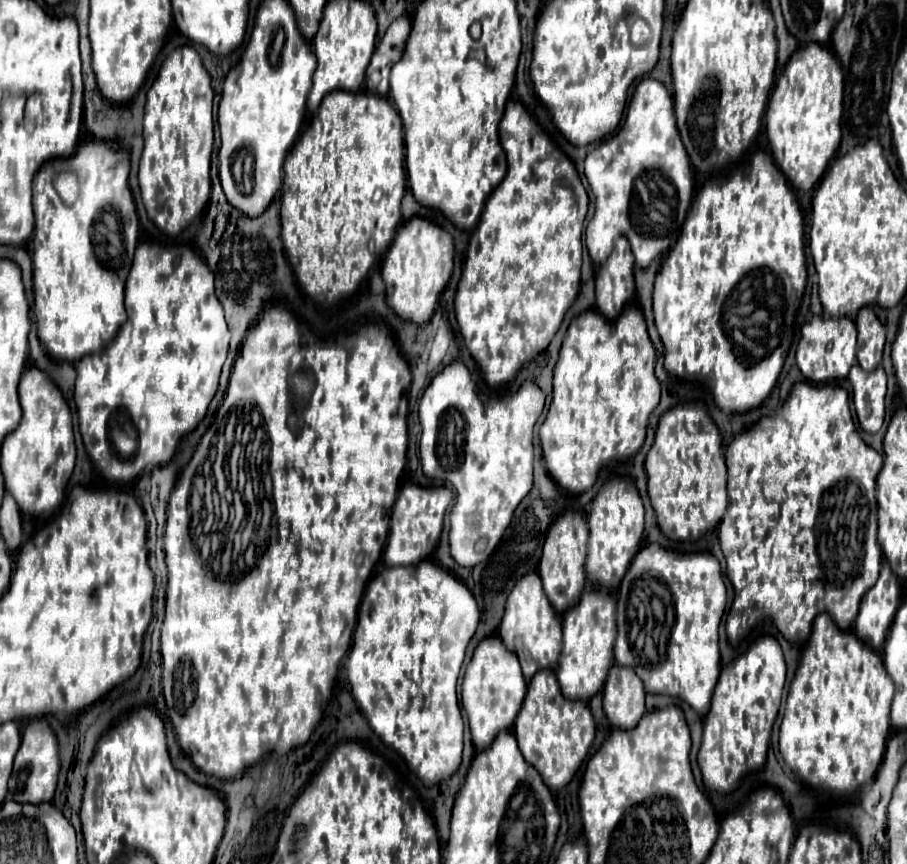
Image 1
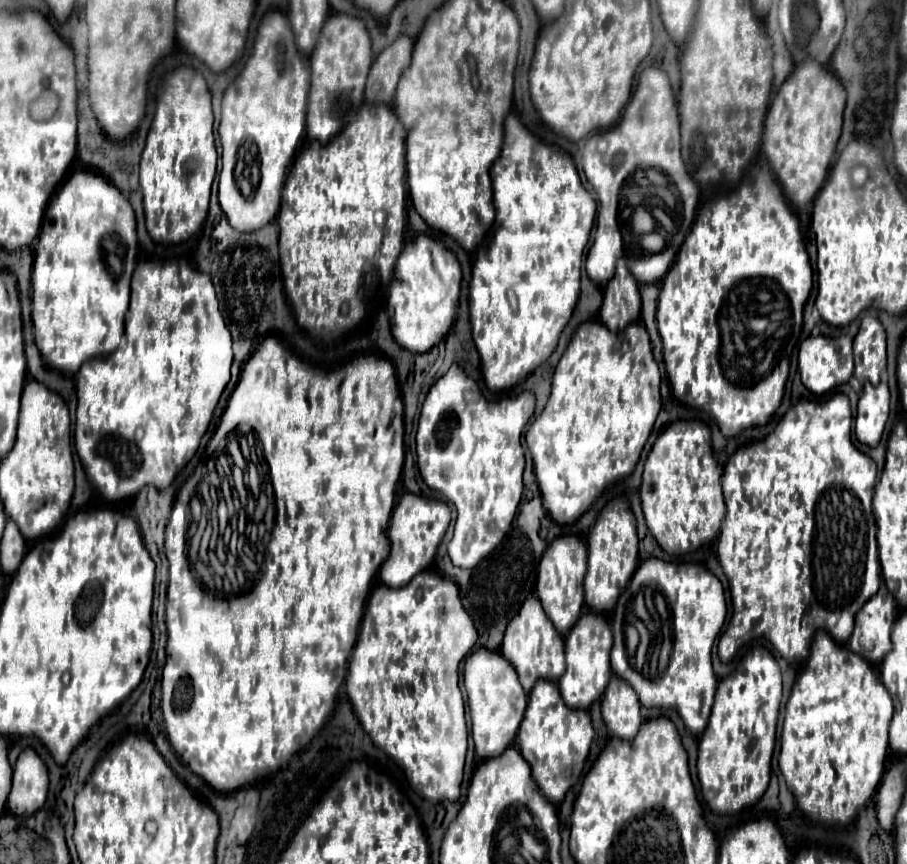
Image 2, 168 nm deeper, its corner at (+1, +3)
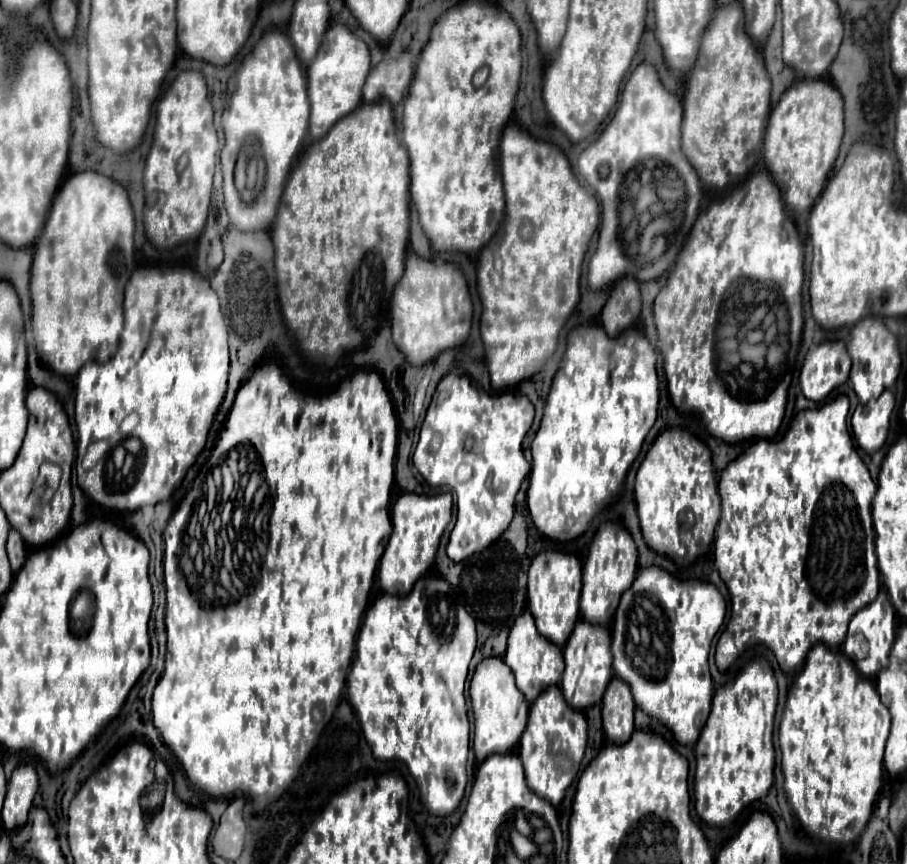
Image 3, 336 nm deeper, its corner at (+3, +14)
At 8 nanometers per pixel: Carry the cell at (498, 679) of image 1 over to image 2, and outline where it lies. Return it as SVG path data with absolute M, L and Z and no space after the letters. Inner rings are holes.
M481 648L465 662L465 688L469 698L471 714L471 736L475 742L475 752L481 760L495 758L503 754L515 740L521 720L527 708L527 694L519 688L515 670L499 652L487 652Z

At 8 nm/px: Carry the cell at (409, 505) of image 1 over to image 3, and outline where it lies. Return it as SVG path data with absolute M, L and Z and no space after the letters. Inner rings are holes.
M401 493L391 509L393 533L385 547L385 553L379 561L379 585L389 595L407 595L413 583L433 565L439 539L451 521L453 499L451 493L439 495L417 495Z

